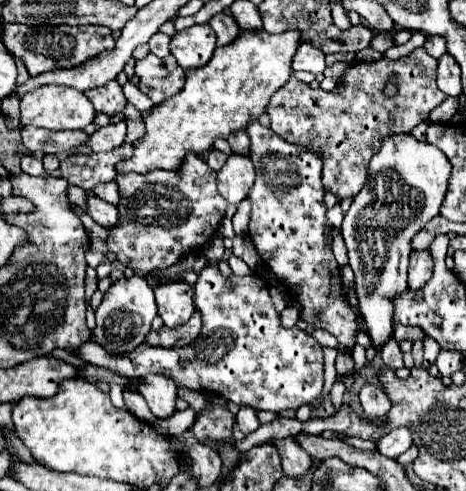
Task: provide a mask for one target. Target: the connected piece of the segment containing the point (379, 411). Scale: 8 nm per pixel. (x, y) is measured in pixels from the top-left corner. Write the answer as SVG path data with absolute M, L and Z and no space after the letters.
M365 384L359 392L359 400L361 400L365 416L371 422L379 422L381 416L385 416L391 408L391 402L387 400L387 394L375 384Z

